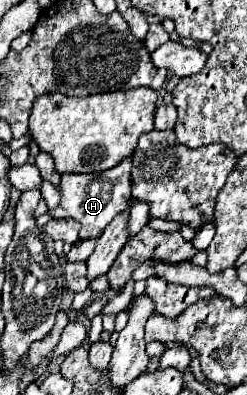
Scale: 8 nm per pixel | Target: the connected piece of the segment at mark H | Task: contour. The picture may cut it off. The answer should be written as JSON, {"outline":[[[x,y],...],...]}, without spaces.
{"outline":[[[124,159],[114,169],[108,169],[104,173],[64,173],[58,185],[60,191],[60,203],[56,209],[50,211],[54,219],[74,219],[80,227],[80,239],[98,239],[106,225],[114,219],[114,215],[128,209],[130,203],[130,169],[132,159]]]}

